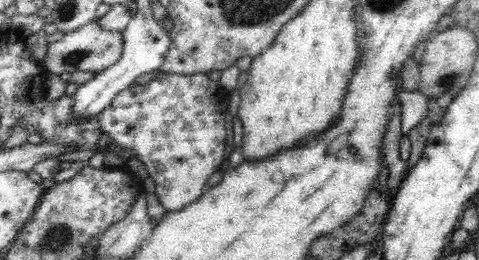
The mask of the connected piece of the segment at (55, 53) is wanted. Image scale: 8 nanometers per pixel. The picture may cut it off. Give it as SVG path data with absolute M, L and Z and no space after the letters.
M96 20L82 25L80 28L64 33L64 38L60 42L50 43L42 60L45 70L52 74L62 74L64 72L90 71L101 72L111 64L121 58L123 50L122 33L110 32L103 29Z

